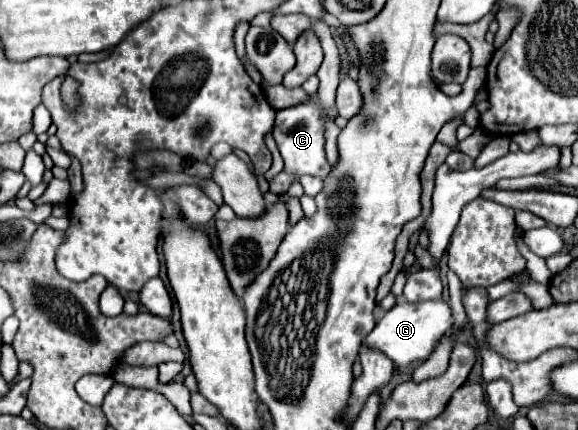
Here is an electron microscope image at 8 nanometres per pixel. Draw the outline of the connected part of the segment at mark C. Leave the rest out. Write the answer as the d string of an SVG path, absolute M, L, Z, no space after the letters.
M317 101L301 103L301 105L295 105L295 107L287 107L287 109L277 111L273 137L277 141L281 157L285 161L283 171L269 181L269 187L271 187L273 193L287 193L289 185L297 179L297 175L307 173L307 175L315 175L315 177L325 177L329 173L329 163L325 159L325 149L323 149L323 143L325 143L323 121L321 121Z

